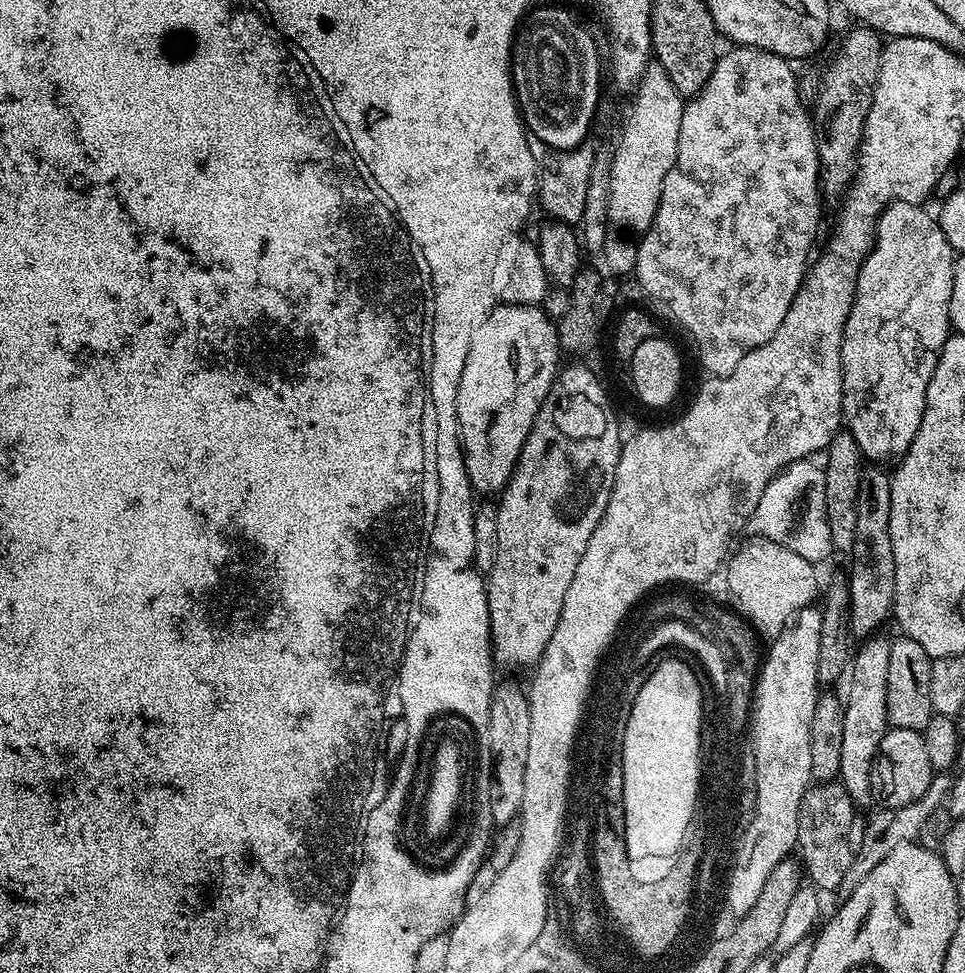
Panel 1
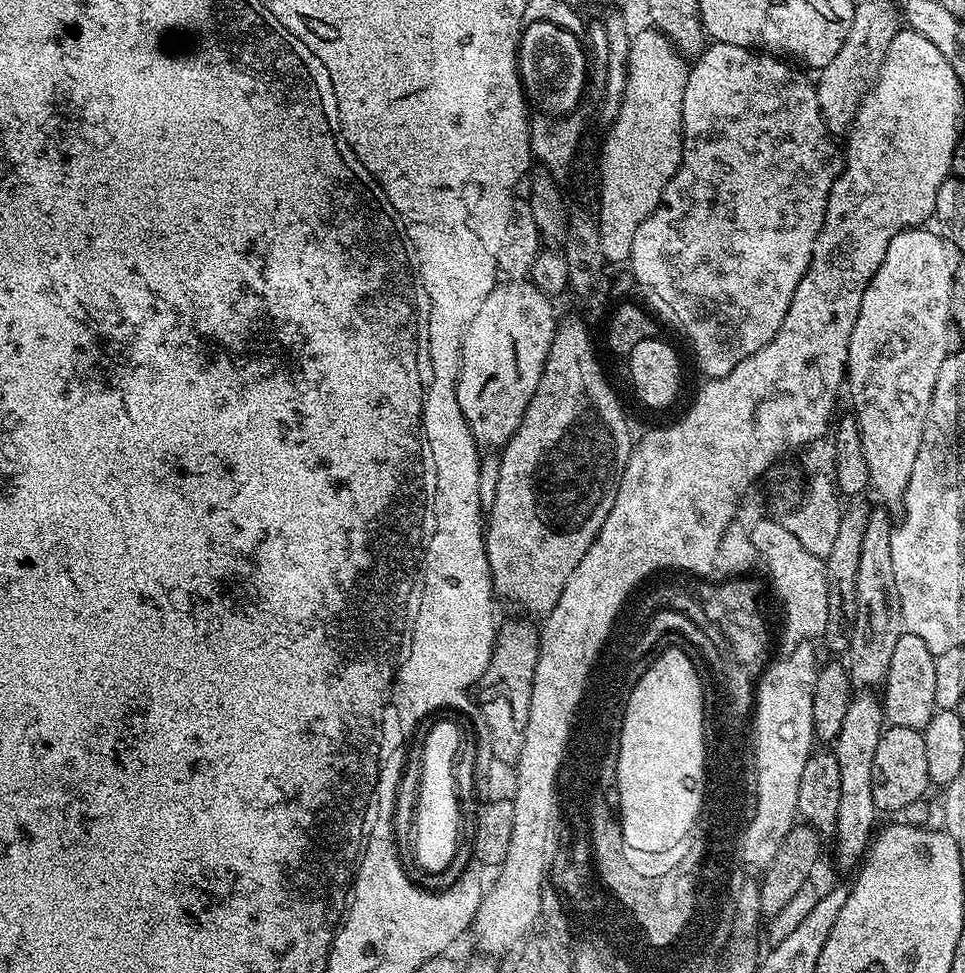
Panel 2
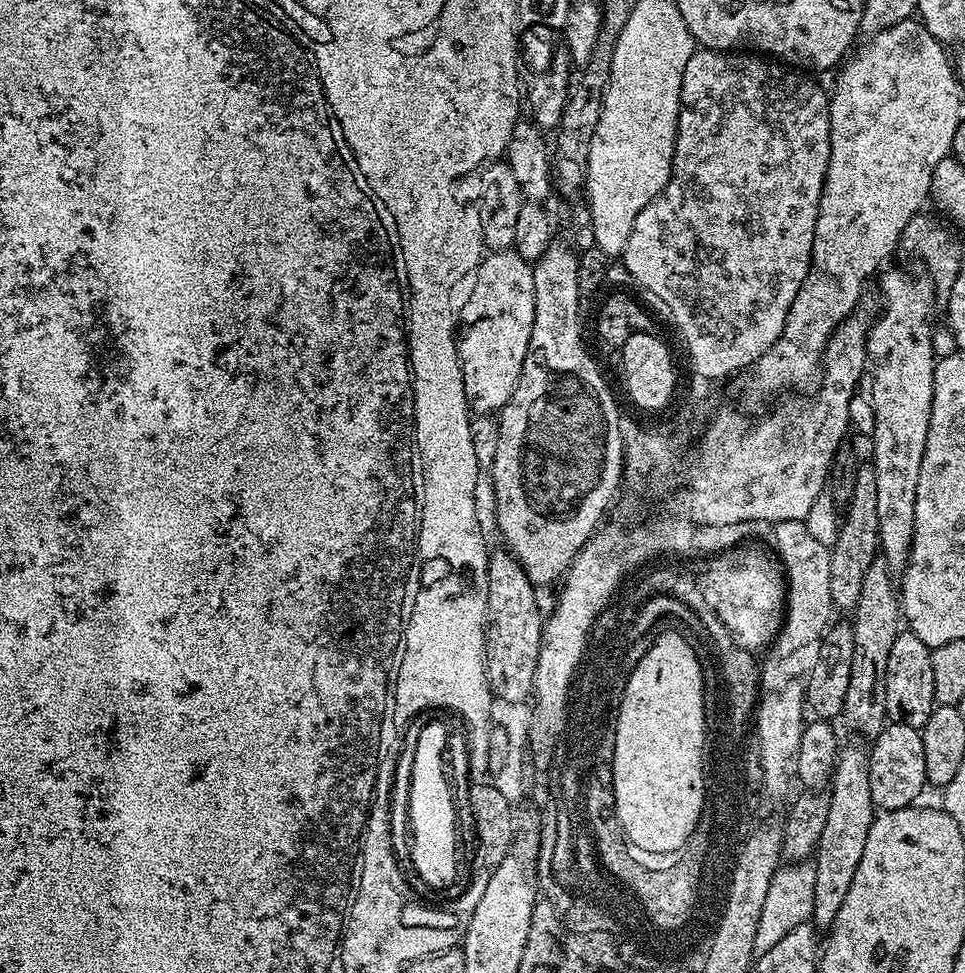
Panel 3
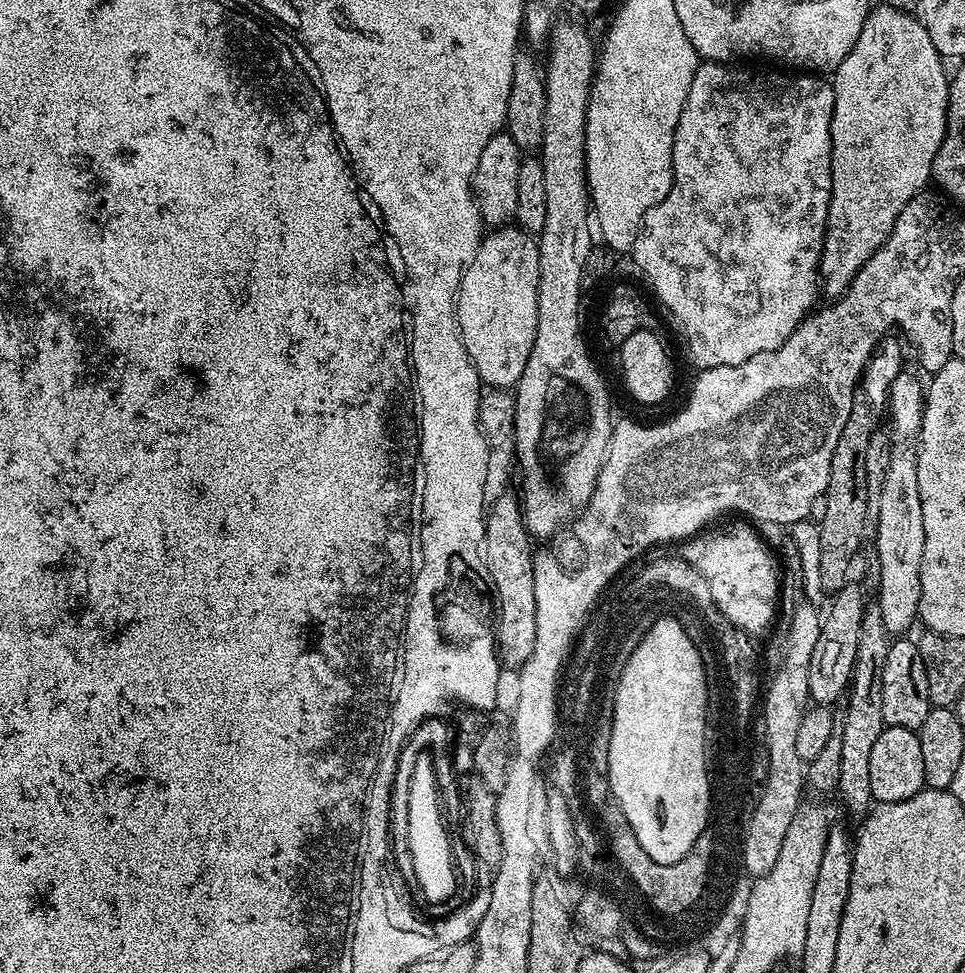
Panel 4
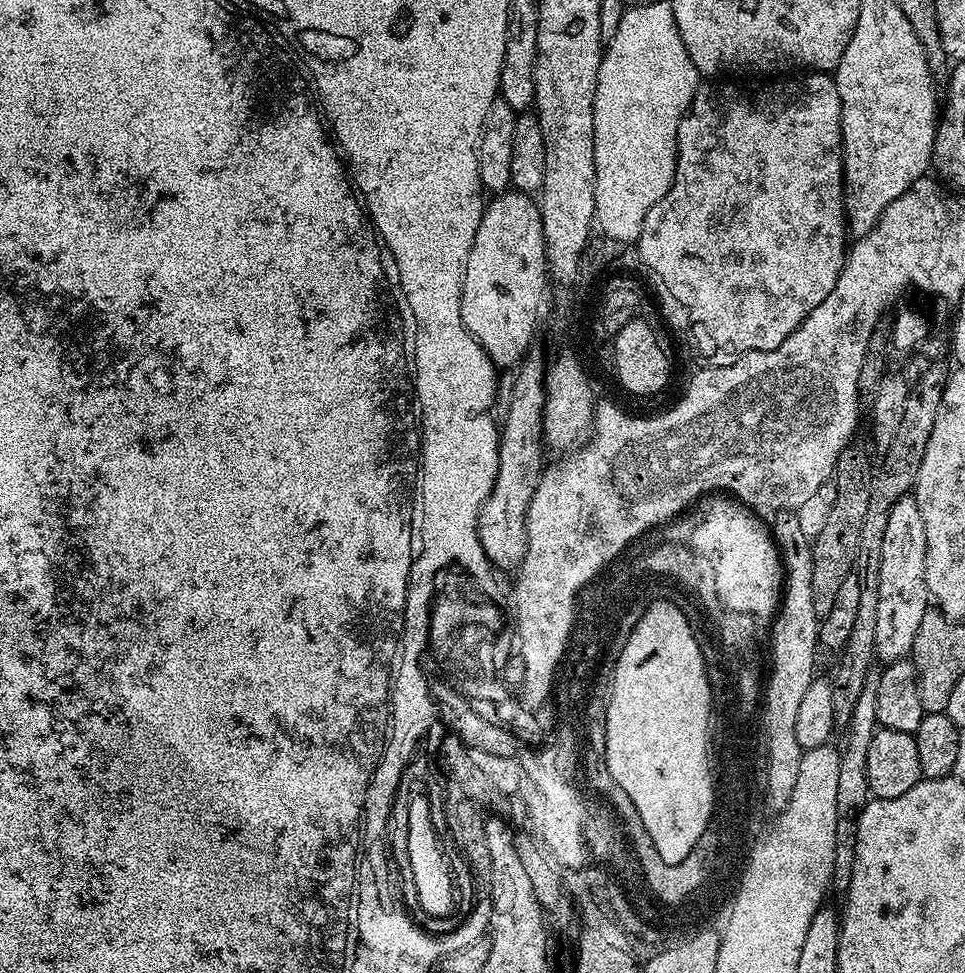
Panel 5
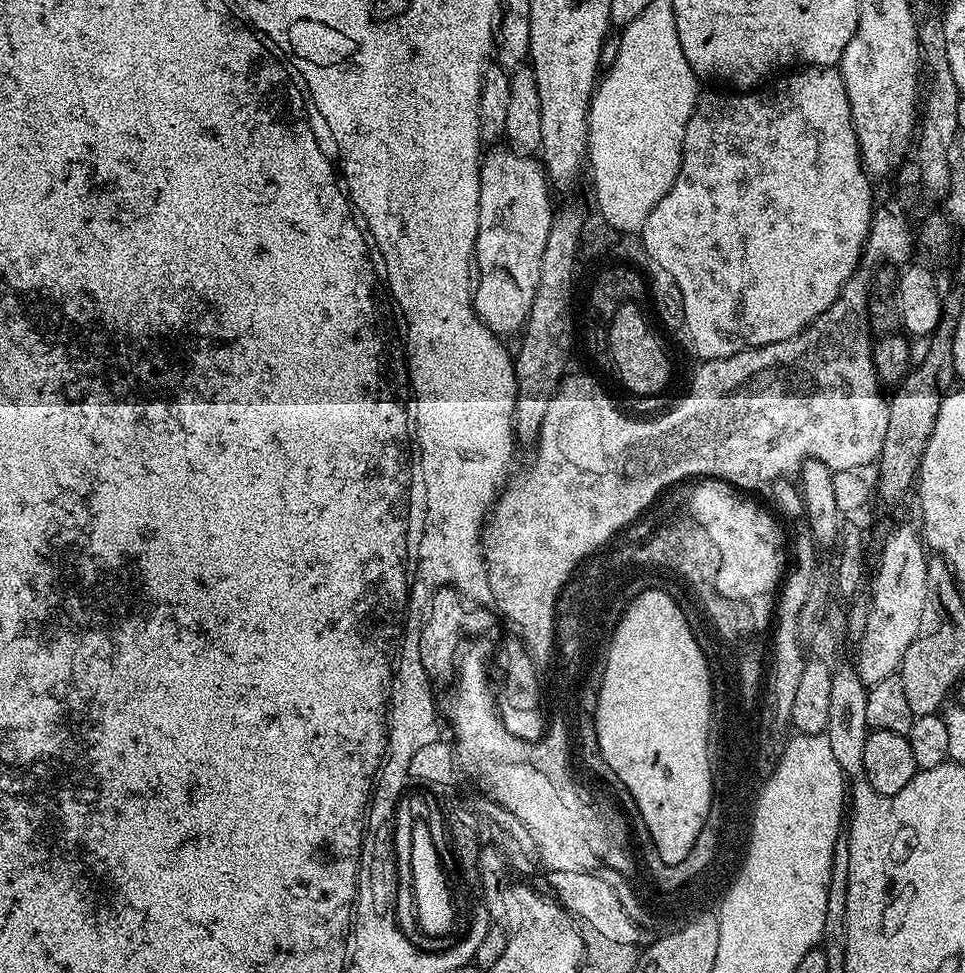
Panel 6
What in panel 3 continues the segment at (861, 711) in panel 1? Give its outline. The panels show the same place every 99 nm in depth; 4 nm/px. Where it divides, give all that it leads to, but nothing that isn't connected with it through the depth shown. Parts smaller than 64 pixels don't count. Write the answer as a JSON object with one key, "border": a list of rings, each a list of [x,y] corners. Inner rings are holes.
{"border":[[[841,743],[836,753],[836,768],[832,771],[830,814],[822,838],[814,853],[816,873],[814,874],[814,910],[811,923],[816,926],[831,926],[842,910],[842,901],[850,890],[850,882],[862,862],[862,849],[866,847],[866,834],[870,834],[874,805],[870,798],[870,778],[868,777],[869,749],[860,744]]]}

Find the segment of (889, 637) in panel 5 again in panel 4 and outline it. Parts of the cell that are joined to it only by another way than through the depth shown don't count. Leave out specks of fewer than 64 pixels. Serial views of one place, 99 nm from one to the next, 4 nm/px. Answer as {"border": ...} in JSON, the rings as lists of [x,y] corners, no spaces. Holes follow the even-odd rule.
{"border":[[[903,370],[894,379],[888,390],[887,415],[892,415],[892,449],[890,450],[890,466],[886,466],[886,478],[880,487],[878,514],[874,518],[876,524],[876,560],[880,569],[880,587],[878,589],[878,607],[882,614],[882,622],[886,622],[889,634],[904,634],[908,627],[917,623],[920,615],[920,571],[922,570],[922,546],[924,531],[922,530],[922,498],[918,498],[918,458],[916,442],[920,439],[922,414],[924,413],[925,385],[909,370]]]}

